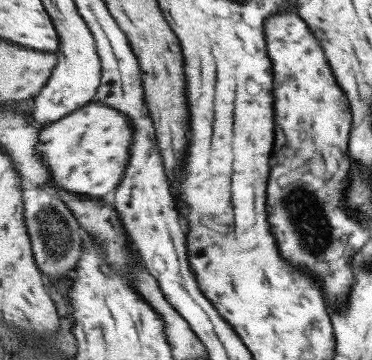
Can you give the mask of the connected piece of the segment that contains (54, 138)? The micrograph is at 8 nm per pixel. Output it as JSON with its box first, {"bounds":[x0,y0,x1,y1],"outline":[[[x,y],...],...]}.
{"bounds":[39,100,135,199],"outline":[[[94,100],[61,120],[41,126],[39,156],[49,166],[53,186],[71,194],[98,199],[118,190],[131,160],[135,126],[131,120],[105,104]]]}

